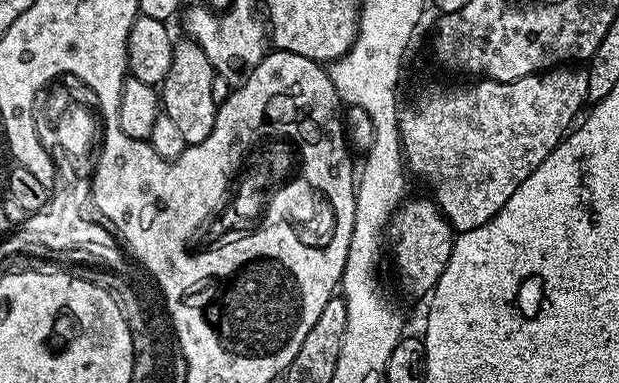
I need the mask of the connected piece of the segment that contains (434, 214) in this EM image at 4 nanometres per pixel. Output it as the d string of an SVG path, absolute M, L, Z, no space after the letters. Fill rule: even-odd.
M418 197L415 201L403 200L394 212L388 230L389 240L394 240L394 269L398 272L398 281L402 284L403 291L414 297L421 293L429 294L433 290L448 263L456 236L446 222L446 216L433 200L423 197Z

